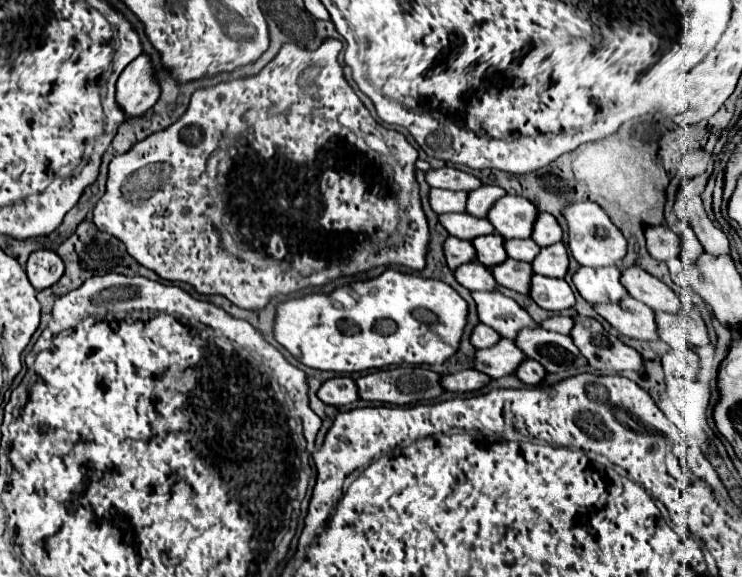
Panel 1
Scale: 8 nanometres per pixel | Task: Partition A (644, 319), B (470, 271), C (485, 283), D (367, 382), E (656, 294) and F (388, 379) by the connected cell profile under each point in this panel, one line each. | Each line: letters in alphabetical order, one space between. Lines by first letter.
A
B C
D F
E

